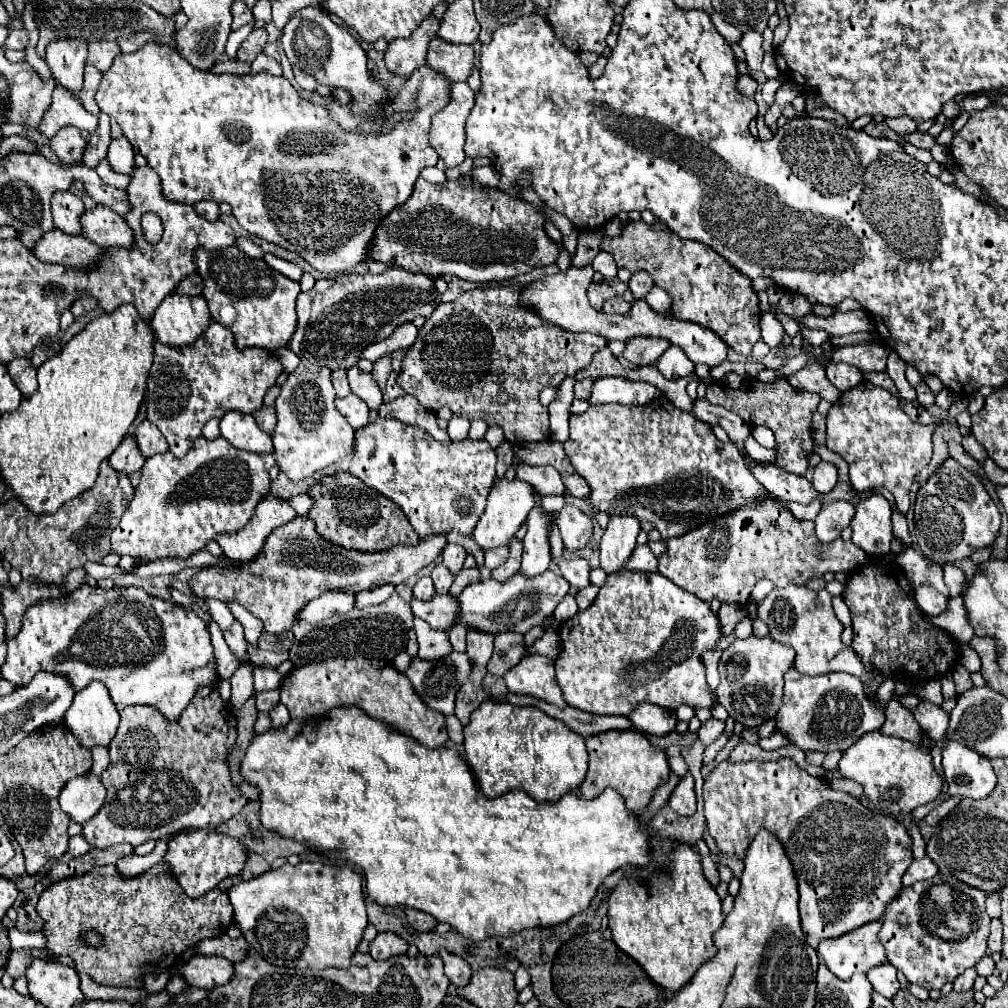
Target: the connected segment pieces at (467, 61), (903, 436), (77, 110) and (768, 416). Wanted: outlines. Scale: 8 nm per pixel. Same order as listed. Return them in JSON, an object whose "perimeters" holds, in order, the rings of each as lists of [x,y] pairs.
{"perimeters":[[[[432,39],[426,57],[438,73],[444,73],[450,81],[466,81],[474,71],[474,49],[470,45],[452,45],[444,39]]],[[[868,381],[858,383],[856,387],[842,393],[842,397],[832,405],[826,415],[828,419],[828,449],[838,453],[842,459],[850,463],[850,481],[856,491],[884,487],[896,497],[896,505],[900,513],[906,513],[910,507],[910,487],[914,477],[930,463],[932,457],[932,433],[934,425],[920,425],[910,421],[910,417],[900,407],[900,401],[886,389],[872,385]]],[[[58,87],[58,89],[54,89],[52,105],[44,113],[38,131],[50,139],[66,125],[94,133],[98,129],[98,117],[90,115],[70,91],[64,91]]],[[[744,379],[738,389],[730,389],[724,383],[714,383],[708,387],[706,399],[714,405],[722,405],[744,419],[748,425],[766,425],[776,437],[776,461],[774,465],[796,475],[804,475],[808,469],[810,455],[814,453],[812,441],[812,413],[820,403],[820,395],[808,391],[796,391],[786,379],[776,379],[762,383],[758,379]]]]}

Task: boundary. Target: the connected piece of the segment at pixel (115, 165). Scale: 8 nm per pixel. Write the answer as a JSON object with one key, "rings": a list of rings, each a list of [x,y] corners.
{"rings":[[[126,137],[120,139],[112,139],[106,151],[106,159],[110,163],[110,167],[118,173],[126,173],[132,175],[132,171],[136,169],[134,165],[134,149],[130,145],[130,141]]]}

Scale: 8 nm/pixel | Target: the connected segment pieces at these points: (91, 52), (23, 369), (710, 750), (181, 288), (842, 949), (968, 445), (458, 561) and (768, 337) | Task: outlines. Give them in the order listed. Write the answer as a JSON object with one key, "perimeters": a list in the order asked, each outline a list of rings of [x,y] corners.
{"perimeters":[[[[100,41],[88,45],[88,63],[92,63],[100,71],[108,71],[114,57],[120,53],[118,45],[112,41]]],[[[14,359],[6,367],[8,367],[8,373],[10,373],[12,381],[16,383],[16,387],[20,389],[20,393],[24,397],[28,397],[28,395],[32,395],[36,391],[36,387],[38,387],[36,369],[30,365],[28,359]]],[[[722,734],[712,745],[708,746],[704,752],[703,764],[713,761],[718,752],[726,745],[728,739]]],[[[192,273],[192,275],[184,277],[180,283],[176,283],[174,293],[180,293],[180,295],[200,295],[202,287],[204,287],[204,283],[202,283],[200,275]]],[[[884,919],[866,923],[836,939],[824,939],[818,955],[824,965],[840,979],[850,979],[854,973],[866,973],[880,963],[888,963],[886,951],[880,945],[878,931]]],[[[966,435],[964,439],[962,439],[962,447],[966,449],[966,453],[970,455],[970,457],[974,457],[976,461],[984,461],[988,455],[986,455],[986,451],[984,451],[984,447],[974,439],[974,435]]],[[[448,543],[448,545],[444,547],[444,551],[442,551],[442,557],[444,557],[444,565],[446,565],[454,575],[458,575],[460,569],[462,569],[462,563],[464,563],[464,559],[466,559],[466,551],[464,551],[464,547],[460,547],[460,545]]],[[[761,313],[760,319],[760,328],[761,328],[761,338],[770,345],[770,347],[780,347],[782,343],[782,337],[784,337],[784,329],[780,325],[780,321],[770,315],[770,313]]]]}

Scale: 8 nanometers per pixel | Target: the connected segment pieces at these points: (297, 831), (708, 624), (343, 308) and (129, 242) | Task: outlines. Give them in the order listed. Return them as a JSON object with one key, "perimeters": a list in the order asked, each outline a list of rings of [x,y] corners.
{"perimeters":[[[[340,707],[332,709],[326,717],[322,717],[316,725],[314,723],[298,723],[290,721],[284,731],[274,731],[270,729],[268,733],[254,735],[246,757],[242,761],[240,773],[244,781],[256,785],[260,789],[260,803],[262,803],[262,823],[264,827],[276,831],[278,835],[284,835],[288,839],[294,839],[298,843],[308,845],[310,849],[322,854],[334,852],[334,857],[338,859],[348,859],[354,861],[358,867],[362,867],[364,877],[366,877],[366,889],[368,895],[388,907],[404,905],[412,907],[418,911],[424,911],[432,915],[438,921],[450,923],[460,935],[472,939],[472,941],[482,941],[486,937],[494,935],[516,935],[524,929],[534,929],[534,927],[556,927],[560,923],[566,923],[570,917],[586,911],[590,907],[590,901],[596,897],[598,887],[602,881],[612,875],[614,871],[626,867],[626,865],[648,865],[650,857],[650,827],[640,825],[638,815],[626,809],[624,797],[608,787],[604,793],[600,793],[596,799],[582,799],[578,793],[566,793],[560,801],[556,803],[536,803],[528,793],[524,791],[510,791],[506,795],[500,795],[496,799],[488,799],[480,795],[476,787],[476,779],[472,777],[472,771],[464,757],[452,749],[452,747],[440,747],[440,749],[428,749],[414,739],[402,735],[390,725],[384,725],[382,721],[376,721],[368,717],[364,711],[356,707]]],[[[624,571],[622,575],[608,575],[606,583],[600,587],[600,593],[596,597],[596,601],[584,609],[578,611],[576,617],[564,621],[560,625],[560,641],[562,641],[562,653],[556,659],[556,679],[558,685],[564,693],[564,699],[568,705],[588,711],[588,713],[596,713],[596,715],[628,715],[638,703],[654,703],[658,707],[676,711],[680,705],[690,705],[690,707],[712,707],[716,703],[716,699],[712,697],[708,685],[706,685],[706,667],[702,663],[702,653],[710,651],[716,647],[720,635],[720,625],[718,625],[718,617],[710,611],[710,605],[702,599],[698,599],[696,595],[680,589],[678,585],[674,585],[670,579],[666,579],[660,573],[642,573],[642,571]]],[[[388,267],[380,275],[342,273],[334,279],[320,279],[312,291],[298,295],[298,329],[288,347],[310,363],[348,369],[356,365],[364,347],[390,337],[398,325],[418,315],[432,315],[434,309],[436,293],[430,275],[412,275],[410,271],[400,271],[400,267]]],[[[104,205],[82,215],[82,235],[100,247],[134,247],[134,235],[124,217]]]]}

